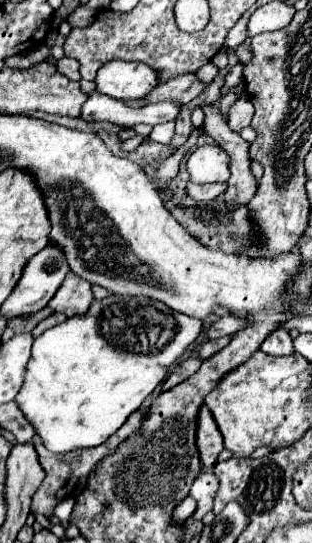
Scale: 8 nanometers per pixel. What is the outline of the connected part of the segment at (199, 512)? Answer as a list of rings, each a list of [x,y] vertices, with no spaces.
[[[211,471],[199,473],[199,477],[195,479],[195,483],[191,485],[191,491],[189,491],[189,497],[193,497],[197,501],[197,509],[195,509],[195,515],[191,519],[187,519],[185,525],[201,521],[213,509],[213,497],[215,497],[217,487],[219,487],[217,477]]]

